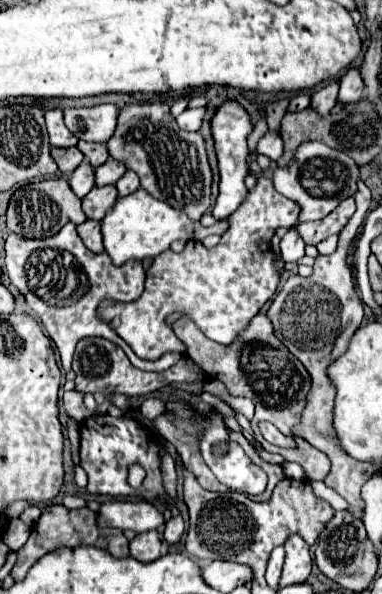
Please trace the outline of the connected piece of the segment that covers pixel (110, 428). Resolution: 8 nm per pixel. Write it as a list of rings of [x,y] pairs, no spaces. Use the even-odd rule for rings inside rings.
[[[93,415],[81,423],[81,467],[85,469],[89,477],[87,491],[95,495],[111,495],[111,497],[143,497],[143,499],[155,499],[163,495],[163,479],[161,479],[161,469],[159,469],[159,447],[155,437],[145,431],[143,425],[139,425],[133,419],[127,417],[111,417],[111,415]],[[131,463],[139,463],[145,471],[147,477],[139,489],[133,489],[127,483],[127,469]]]

